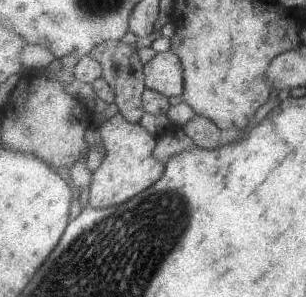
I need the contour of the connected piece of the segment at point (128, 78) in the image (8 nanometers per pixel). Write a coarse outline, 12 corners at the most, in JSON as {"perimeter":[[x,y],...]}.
{"perimeter":[[108,40],[92,57],[132,122],[146,115],[145,64],[133,44]]}

